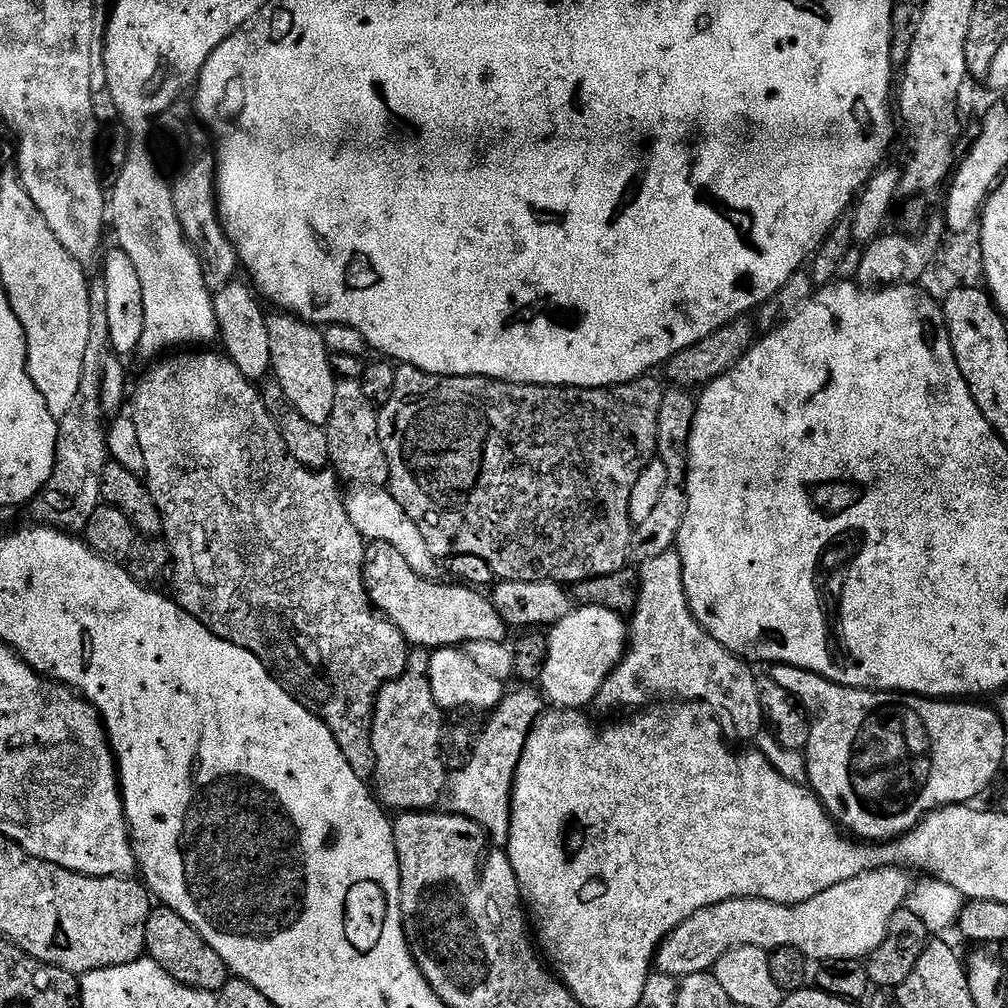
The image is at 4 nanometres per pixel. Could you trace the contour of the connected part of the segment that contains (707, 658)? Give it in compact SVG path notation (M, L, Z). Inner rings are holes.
M673 550L666 554L658 554L658 558L650 558L643 561L639 565L638 575L640 577L640 597L636 599L636 610L630 616L630 635L628 638L628 647L624 657L620 660L620 665L616 667L612 673L604 680L604 684L598 690L594 704L600 707L604 712L620 712L623 708L632 708L631 710L643 710L657 702L667 701L669 698L681 700L701 700L704 704L709 704L717 713L726 715L732 719L732 724L736 727L736 732L744 740L752 740L760 731L765 731L764 715L762 714L762 702L758 702L758 676L752 673L753 665L749 661L735 656L730 650L726 650L726 646L722 646L722 642L718 642L714 637L706 631L694 618L694 614L688 605L688 595L684 589L684 575L682 574L682 558L679 552Z

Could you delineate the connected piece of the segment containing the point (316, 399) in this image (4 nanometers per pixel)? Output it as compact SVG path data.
M277 311L268 316L268 333L272 355L271 375L282 386L282 394L286 394L288 405L298 410L306 422L327 425L334 410L337 376L331 369L332 353L328 351L323 331L315 324L308 324L294 315Z

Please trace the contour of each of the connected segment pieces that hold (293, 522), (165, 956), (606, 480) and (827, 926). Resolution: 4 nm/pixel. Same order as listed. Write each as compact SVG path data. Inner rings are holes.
M188 350L188 351L185 351L185 352L184 352L184 353L183 353L183 354L172 354L172 355L169 355L169 356L168 356L168 357L167 357L167 358L164 358L164 359L168 359L168 358L169 358L169 360L164 360L164 359L161 359L161 360L160 360L160 361L159 361L159 362L156 362L156 363L160 363L160 362L161 362L161 364L156 364L156 365L154 365L154 366L153 366L153 368L152 368L152 369L150 369L150 370L149 370L149 372L148 372L148 373L146 373L146 374L145 374L145 376L144 376L144 377L142 377L142 378L141 378L141 380L140 380L140 385L138 385L138 386L137 386L137 388L136 388L136 385L135 385L135 388L134 388L134 395L133 395L133 396L132 396L132 397L131 397L131 400L130 400L130 408L131 408L131 404L132 404L132 409L130 409L130 415L131 415L131 417L132 417L132 421L133 421L133 422L134 422L134 426L138 426L138 443L140 443L140 445L142 445L142 455L144 455L144 456L145 456L145 458L146 458L146 483L147 483L147 485L148 485L148 489L149 489L149 490L150 490L150 494L151 494L151 495L152 495L152 497L153 497L153 498L154 498L154 502L155 502L155 503L156 503L156 505L157 505L157 506L158 506L158 510L159 510L159 511L160 511L160 513L161 513L161 514L162 514L162 522L163 522L163 523L164 523L164 534L163 534L163 539L164 539L164 540L165 540L165 541L166 541L166 543L167 543L167 545L168 545L168 549L170 549L170 550L171 550L171 552L172 552L172 579L171 579L171 581L170 581L170 588L173 588L173 590L174 590L174 591L176 591L176 593L174 593L174 599L175 599L175 601L176 601L176 603L177 603L177 604L179 604L179 606L180 606L180 608L181 608L181 609L182 609L182 610L186 610L186 611L187 611L187 612L189 612L189 614L191 614L191 616L192 616L192 617L194 617L194 618L195 618L195 620L197 620L197 621L198 621L198 622L202 622L202 626L206 626L206 630L210 630L210 631L211 631L211 632L213 632L213 634L215 634L215 635L216 635L216 636L217 636L217 637L218 637L218 638L222 638L222 639L223 639L223 640L225 640L225 641L226 641L226 642L230 642L230 643L231 643L231 644L233 644L233 645L234 645L234 646L242 646L242 650L250 650L250 654L254 654L254 655L255 655L255 656L257 656L257 657L258 657L258 659L260 659L260 661L261 661L261 662L263 662L263 663L264 663L264 664L265 664L265 665L266 665L266 666L267 666L267 667L268 667L268 671L269 671L269 672L271 672L271 673L272 673L272 677L274 677L274 678L275 678L275 680L276 680L276 681L278 681L278 682L279 682L279 684L281 684L281 686L282 686L282 687L284 687L284 688L285 688L285 690L286 690L286 691L287 691L287 692L288 692L288 693L289 693L289 694L290 694L290 695L291 695L291 696L292 696L292 697L294 697L294 699L296 699L296 701L298 701L298 702L299 702L299 703L300 703L300 705L302 705L302 707L303 707L303 708L308 708L308 709L310 709L310 711L312 711L312 713L314 713L314 715L316 715L316 717L317 717L317 718L319 718L319 720L320 720L320 721L322 721L322 723L324 723L324 724L325 724L325 726L327 726L327 728L329 728L329 729L330 729L330 731L331 731L331 732L332 732L332 733L333 733L333 734L334 734L334 738L335 738L335 739L336 739L336 741L337 741L337 742L338 742L338 746L339 746L339 747L340 747L340 749L341 749L341 750L342 750L342 754L343 754L343 755L344 755L344 757L345 757L345 758L346 758L346 762L350 762L350 766L351 766L351 767L352 767L352 769L353 769L353 770L354 770L354 774L355 774L355 775L356 775L356 776L357 776L357 777L358 777L358 778L362 778L362 779L363 779L363 780L365 780L365 782L368 782L368 781L371 781L371 780L372 780L372 779L373 779L373 777L375 777L375 774L376 774L376 759L375 759L375 758L374 758L374 742L373 742L373 741L372 741L372 711L373 711L373 710L374 710L374 706L375 706L375 705L376 705L376 695L377 695L377 694L378 694L378 693L380 693L380 688L381 688L381 687L382 687L382 685L384 685L384 684L389 684L389 683L390 683L390 682L391 682L391 680L396 680L396 679L398 679L398 677L399 677L399 676L400 676L400 675L402 675L402 674L403 674L403 672L404 672L404 671L405 671L405 670L406 670L406 666L407 666L407 665L408 665L408 653L409 653L409 651L410 651L410 645L409 645L409 643L408 643L408 641L407 641L407 640L405 640L405 638L404 638L404 636L403 636L403 635L402 635L402 634L401 634L401 633L400 633L400 631L399 631L399 630L398 630L398 626L394 626L394 625L393 625L393 624L392 624L392 623L391 623L391 622L390 622L390 621L388 621L388 617L387 617L387 616L385 616L385 615L383 615L383 614L381 614L381 613L380 613L380 612L379 612L379 611L377 611L377 609L376 609L376 608L375 608L375 607L374 607L374 605L373 605L373 603L372 603L372 599L371 599L371 598L369 598L369 597L368 597L368 587L366 587L366 585L365 585L365 584L364 584L364 566L365 566L365 563L366 563L366 547L365 547L365 548L364 548L364 546L366 546L366 539L365 539L365 538L364 538L364 536L363 536L363 534L362 534L362 533L360 533L360 532L359 532L359 530L358 530L358 529L356 529L356 528L355 528L355 526L354 526L354 523L352 523L352 521L351 521L351 520L350 520L350 515L348 515L348 513L347 513L347 506L346 506L346 504L345 504L345 497L344 497L344 496L343 496L343 495L342 495L342 493L341 493L341 494L340 494L340 487L342 487L342 484L341 484L341 481L340 481L340 480L339 480L339 479L338 479L338 477L337 477L337 475L336 475L336 473L335 473L335 471L332 471L332 470L313 470L313 469L310 469L310 468L307 468L307 467L306 467L306 466L302 466L302 465L301 465L301 464L300 464L300 463L298 463L298 461L297 461L297 460L296 460L296 459L294 459L294 457L293 457L293 456L292 456L292 455L291 455L291 454L290 454L290 450L289 450L289 449L288 449L288 447L287 447L287 446L286 446L286 442L285 442L285 441L284 441L284 435L283 435L283 434L281 434L281 433L280 433L280 426L279 426L279 423L278 423L278 421L277 421L277 419L276 419L276 417L275 417L275 416L273 416L273 415L272 415L272 412L271 412L271 410L270 410L270 409L269 409L269 408L268 408L268 407L267 407L267 406L266 406L266 402L265 402L265 401L264 401L264 398L263 398L263 395L262 395L262 392L261 392L261 389L260 389L260 388L259 388L259 387L257 387L257 385L256 385L256 384L255 384L255 383L253 383L253 381L250 381L250 380L248 380L248 379L246 379L246 377L245 377L245 376L244 376L244 375L243 375L243 374L242 374L242 370L238 370L238 366L234 366L234 362L233 362L233 361L232 361L232 360L230 360L230 359L228 359L228 357L227 357L227 355L224 355L224 354L219 354L219 355L220 355L220 357L219 357L219 356L218 356L218 355L217 355L217 354L216 354L216 353L214 353L214 352L204 352L204 351L208 351L208 350Z
M163 906L153 907L150 918L146 918L144 951L147 959L158 962L158 966L162 966L162 970L166 970L166 974L170 974L170 978L182 986L219 994L228 985L230 973L226 962L218 958L218 954L205 942L202 934L198 934L198 930L194 930L190 922L186 922L186 918L174 910Z
M401 364L397 367L394 378L394 398L386 402L378 412L378 434L384 447L384 453L388 459L388 482L392 496L397 500L398 505L406 510L406 514L413 519L415 526L426 538L430 546L430 553L437 558L447 558L458 554L474 554L474 558L482 558L494 570L497 581L513 580L514 582L554 582L571 586L581 584L584 580L598 578L606 574L614 574L618 570L629 567L630 553L632 550L633 522L630 518L630 490L634 490L634 482L638 482L638 474L646 470L646 466L656 456L656 443L658 442L658 410L662 410L662 398L666 391L665 385L660 385L655 380L655 375L649 374L640 377L639 380L631 380L628 384L614 384L611 388L565 388L558 384L514 384L510 380L491 380L488 376L435 376L429 372L418 370L412 364Z
M879 868L858 874L850 882L838 882L822 894L801 904L771 904L769 900L738 898L718 902L698 910L682 926L675 928L660 943L654 961L659 971L668 976L683 978L690 974L715 969L722 954L742 946L797 948L816 962L825 960L863 961L872 955L888 933L890 918L899 908L905 907L910 885L909 873L902 868Z

